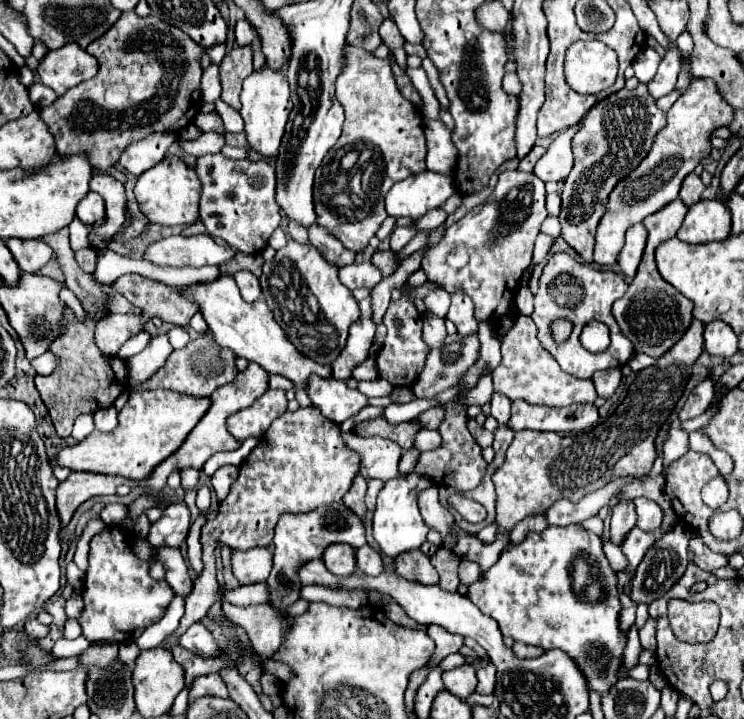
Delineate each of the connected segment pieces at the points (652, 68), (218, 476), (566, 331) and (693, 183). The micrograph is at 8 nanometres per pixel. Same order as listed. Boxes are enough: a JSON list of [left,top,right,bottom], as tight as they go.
[[632,48,662,84],[212,464,238,502],[550,320,572,344],[680,174,704,206]]

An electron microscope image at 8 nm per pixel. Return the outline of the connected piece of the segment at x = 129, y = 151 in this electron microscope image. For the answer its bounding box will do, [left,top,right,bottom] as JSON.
[118,132,176,176]

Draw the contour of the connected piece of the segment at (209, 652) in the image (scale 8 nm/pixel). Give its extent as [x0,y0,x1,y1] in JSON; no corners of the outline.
[180,622,218,656]

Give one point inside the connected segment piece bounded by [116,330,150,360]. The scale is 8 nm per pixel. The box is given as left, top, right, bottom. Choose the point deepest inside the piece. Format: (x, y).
(137, 343)

